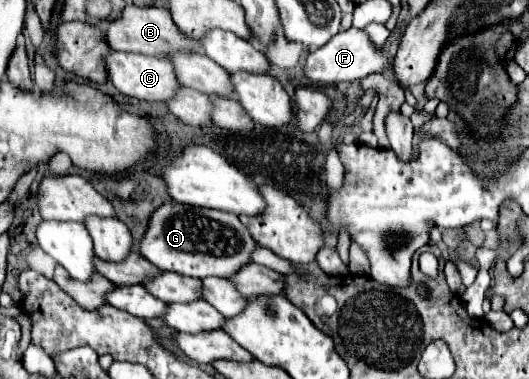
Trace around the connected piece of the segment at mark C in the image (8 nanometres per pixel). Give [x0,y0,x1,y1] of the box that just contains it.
[106,52,180,102]

